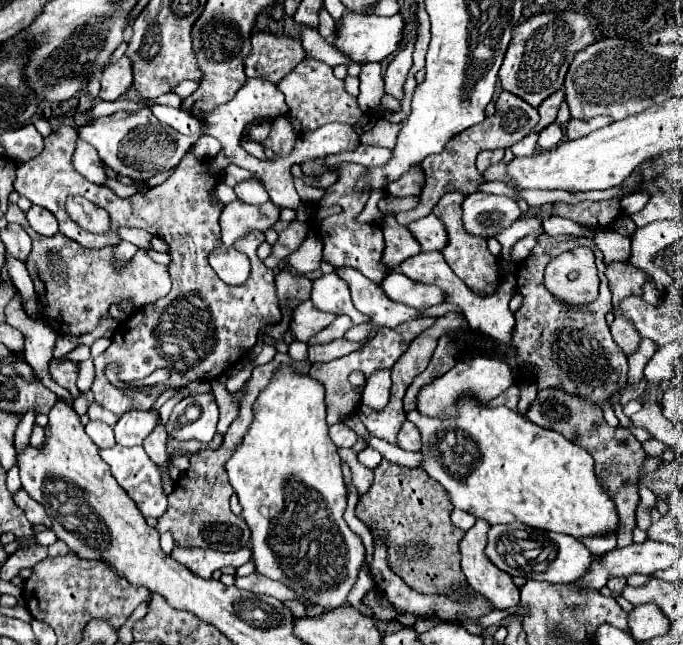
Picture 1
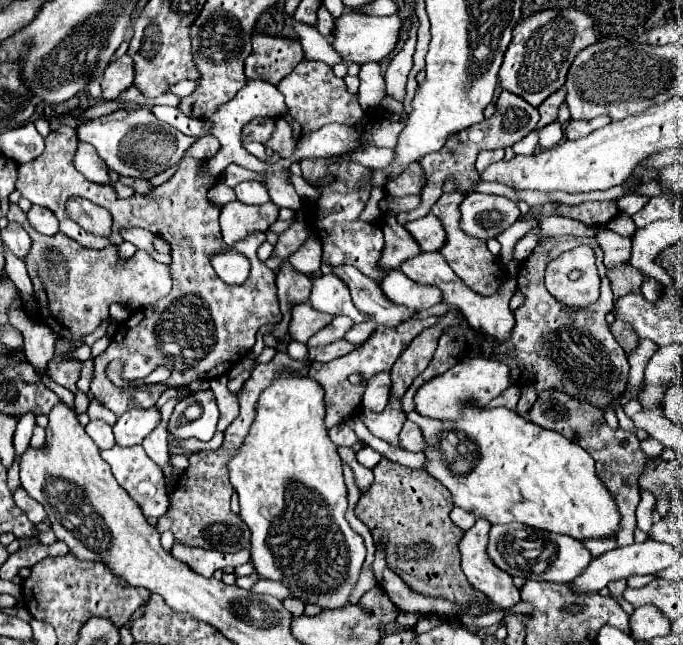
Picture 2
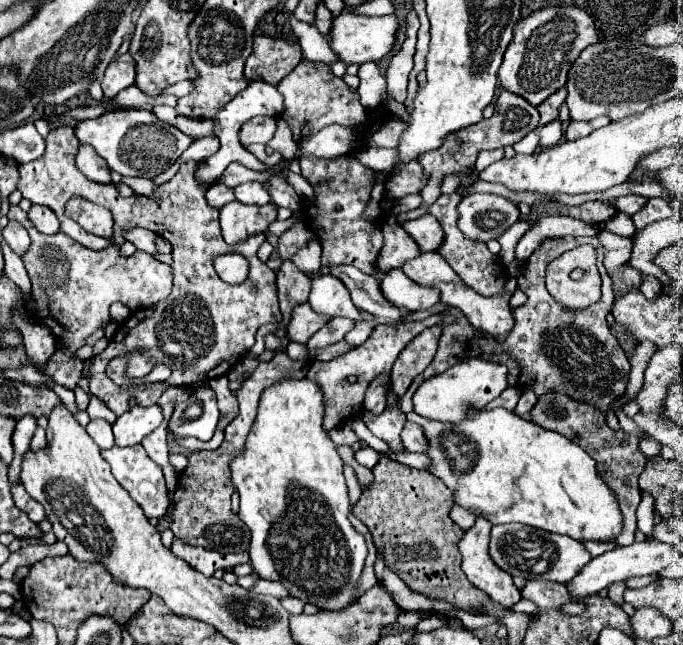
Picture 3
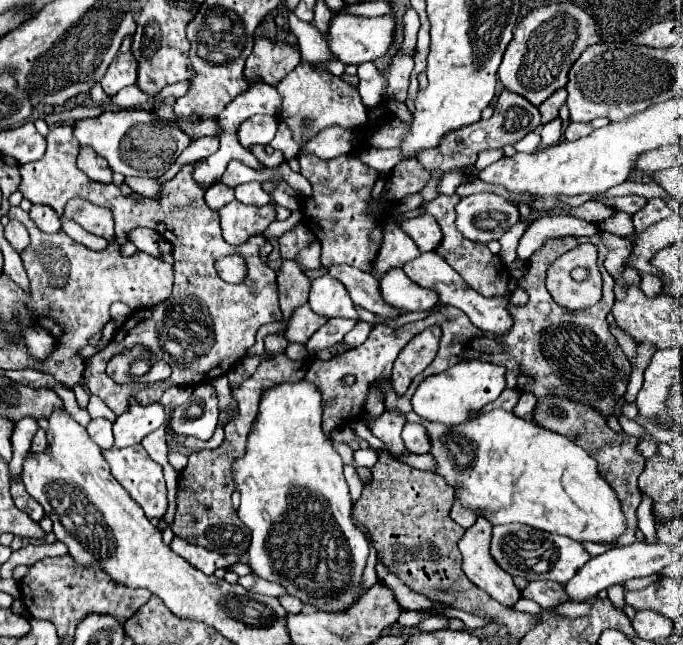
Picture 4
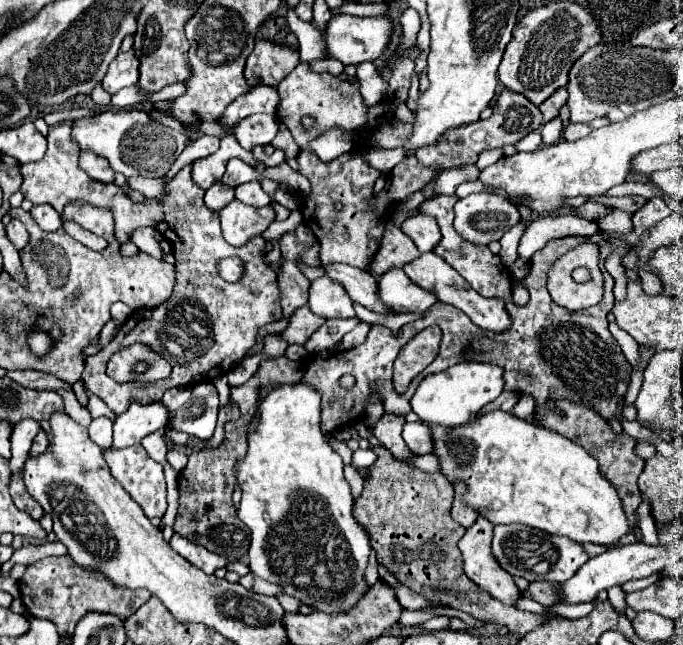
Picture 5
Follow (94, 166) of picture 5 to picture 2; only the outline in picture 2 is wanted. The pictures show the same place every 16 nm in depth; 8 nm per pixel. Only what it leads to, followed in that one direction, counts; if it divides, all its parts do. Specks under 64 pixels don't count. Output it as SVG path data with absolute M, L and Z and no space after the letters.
M78 140L76 154L74 154L74 166L80 174L84 174L88 180L92 180L96 184L106 184L110 180L104 160L100 160L100 156L96 156L96 150L90 144L84 144L80 140Z

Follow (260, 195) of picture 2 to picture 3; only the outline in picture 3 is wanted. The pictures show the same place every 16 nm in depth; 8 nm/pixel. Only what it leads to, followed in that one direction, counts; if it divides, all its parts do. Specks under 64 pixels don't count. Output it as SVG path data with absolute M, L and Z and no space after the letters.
M244 182L244 184L238 184L234 188L236 192L236 198L244 204L256 204L256 206L262 206L262 204L268 204L271 201L270 195L264 186L260 182Z

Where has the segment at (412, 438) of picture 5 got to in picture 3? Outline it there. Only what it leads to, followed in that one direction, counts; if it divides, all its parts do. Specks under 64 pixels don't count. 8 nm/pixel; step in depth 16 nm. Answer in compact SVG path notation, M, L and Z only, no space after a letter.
M408 422L408 424L404 426L400 438L402 438L404 450L410 450L410 452L424 452L424 434L420 432L420 426L418 426L418 424Z

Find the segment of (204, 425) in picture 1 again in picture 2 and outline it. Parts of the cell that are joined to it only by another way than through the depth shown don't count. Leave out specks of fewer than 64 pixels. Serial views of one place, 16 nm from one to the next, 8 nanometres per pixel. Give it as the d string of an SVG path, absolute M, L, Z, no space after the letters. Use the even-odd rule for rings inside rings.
M206 390L206 392L198 392L194 396L188 396L182 402L178 402L168 420L166 430L176 440L196 438L196 440L208 442L208 440L212 440L212 436L216 432L216 424L218 424L216 398L214 398L212 390ZM192 406L200 408L200 416L188 418L188 410Z

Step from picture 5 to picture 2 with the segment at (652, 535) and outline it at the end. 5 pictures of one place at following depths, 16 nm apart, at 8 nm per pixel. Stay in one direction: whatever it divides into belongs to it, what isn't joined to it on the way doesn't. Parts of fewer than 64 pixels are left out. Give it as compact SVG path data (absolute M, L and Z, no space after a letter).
M640 488L640 504L638 504L638 510L636 510L636 518L638 518L638 528L648 532L650 526L652 526L652 512L654 512L654 506L656 506L656 498L652 494L646 492L646 488Z

